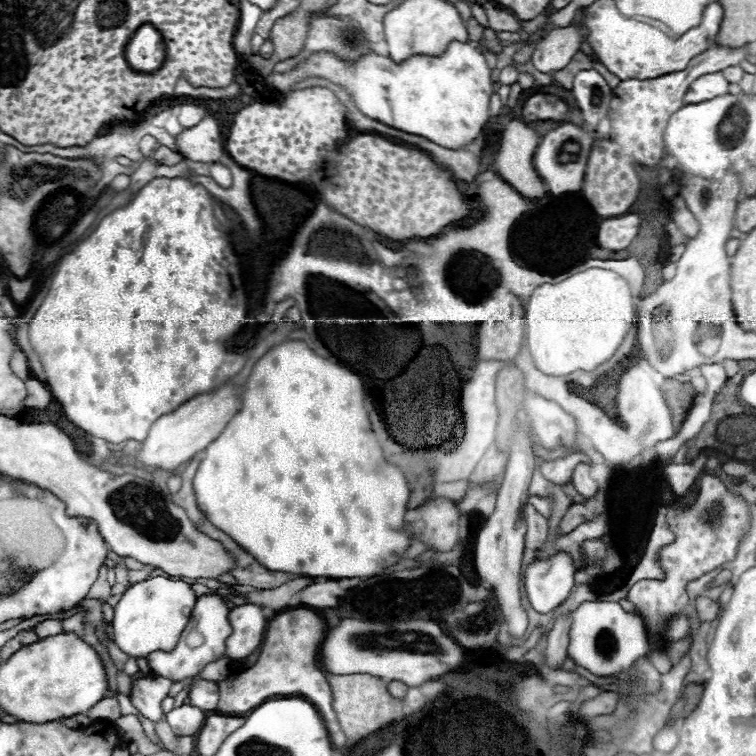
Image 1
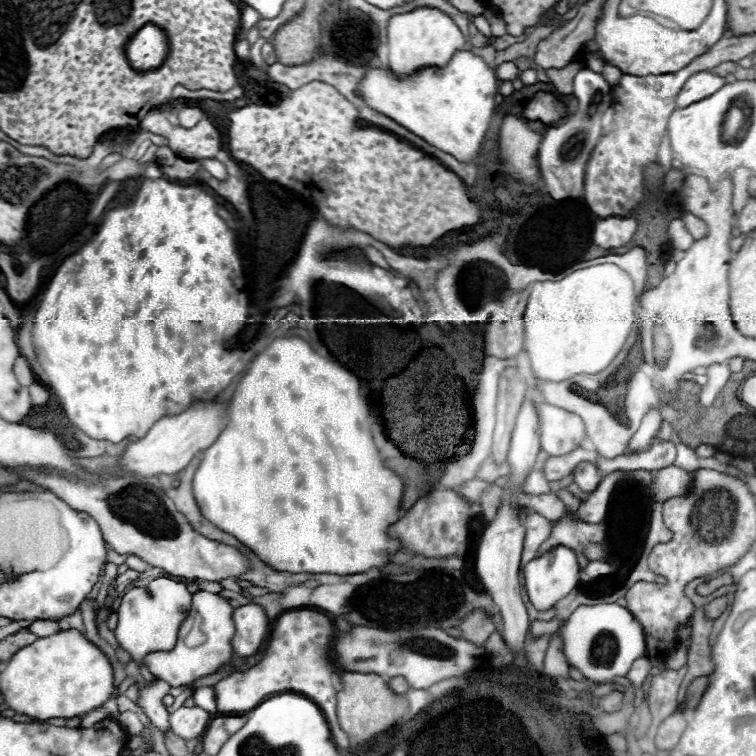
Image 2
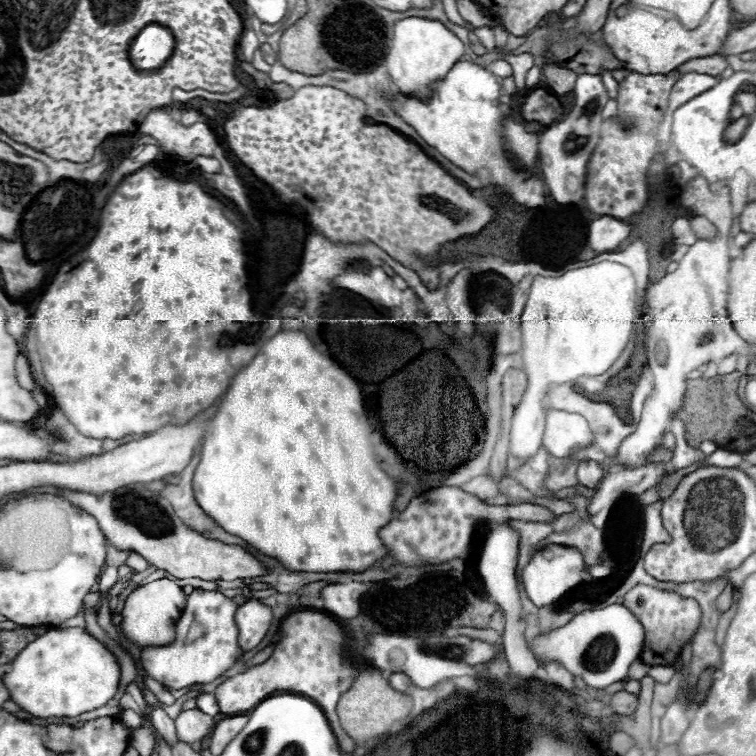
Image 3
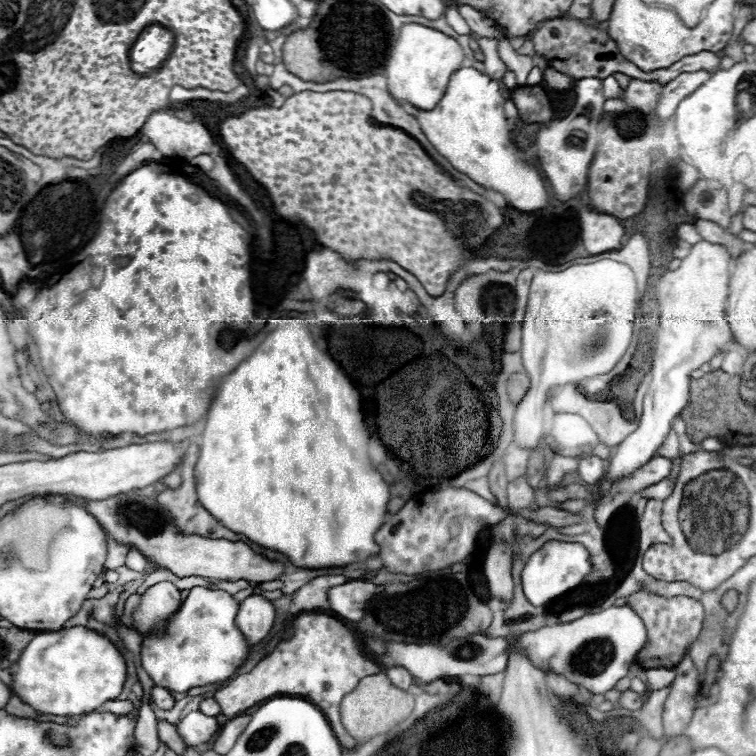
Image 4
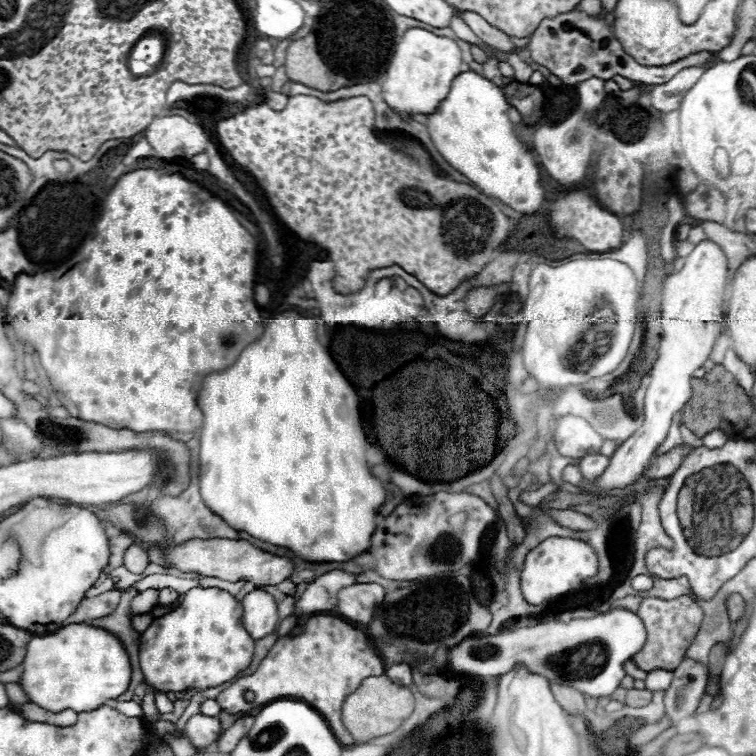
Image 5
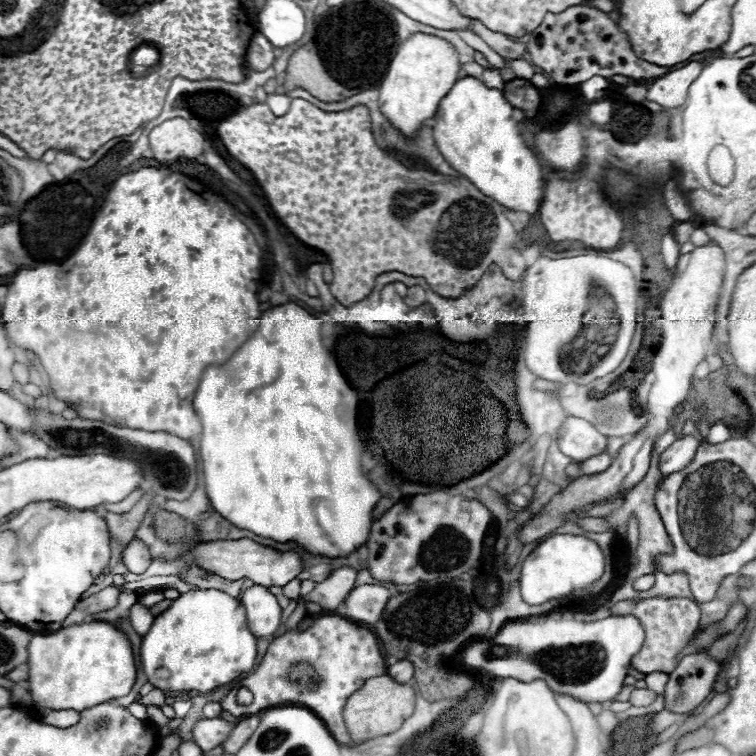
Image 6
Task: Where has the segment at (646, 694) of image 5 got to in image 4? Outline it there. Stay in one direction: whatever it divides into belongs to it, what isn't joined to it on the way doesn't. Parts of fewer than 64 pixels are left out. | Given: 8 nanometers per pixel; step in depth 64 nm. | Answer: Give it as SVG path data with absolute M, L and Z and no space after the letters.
M626 690L622 692L622 698L620 698L620 708L628 708L628 710L638 710L642 704L644 704L644 694L638 694L638 692L632 692L632 690Z

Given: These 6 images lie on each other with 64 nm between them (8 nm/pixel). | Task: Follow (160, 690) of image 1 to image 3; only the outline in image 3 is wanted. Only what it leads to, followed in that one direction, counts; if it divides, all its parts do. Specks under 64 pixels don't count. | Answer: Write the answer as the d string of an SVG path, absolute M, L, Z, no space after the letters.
M156 708L152 710L152 724L158 732L158 736L162 736L166 740L166 744L174 746L178 742L178 736L176 736L176 728L174 728L174 720L168 718L168 714L162 710L162 708Z

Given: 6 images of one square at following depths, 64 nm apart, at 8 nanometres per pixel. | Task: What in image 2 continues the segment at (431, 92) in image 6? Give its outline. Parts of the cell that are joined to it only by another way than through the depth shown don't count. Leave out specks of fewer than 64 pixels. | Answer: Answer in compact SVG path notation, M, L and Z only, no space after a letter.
M418 8L414 12L398 14L388 24L388 66L398 78L412 76L422 68L444 68L454 52L464 50L466 40L456 24L442 12L432 8Z

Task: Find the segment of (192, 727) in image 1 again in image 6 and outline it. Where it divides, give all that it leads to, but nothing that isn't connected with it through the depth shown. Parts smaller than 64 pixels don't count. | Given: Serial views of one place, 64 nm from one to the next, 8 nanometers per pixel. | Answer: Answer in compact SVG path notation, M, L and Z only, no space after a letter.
M214 718L214 720L198 720L192 728L192 736L194 736L194 742L204 750L204 752L210 752L214 750L216 746L222 746L230 732L234 730L234 724L222 720L222 718Z

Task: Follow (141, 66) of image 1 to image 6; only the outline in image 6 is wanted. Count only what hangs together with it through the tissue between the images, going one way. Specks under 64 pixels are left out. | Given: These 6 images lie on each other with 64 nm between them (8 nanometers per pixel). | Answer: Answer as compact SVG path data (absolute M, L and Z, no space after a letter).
M142 44L142 46L140 46L138 50L134 50L134 54L132 54L132 62L134 62L134 64L142 64L142 66L152 66L152 64L158 62L158 58L160 58L158 50L156 50L154 46L150 46L150 44Z

